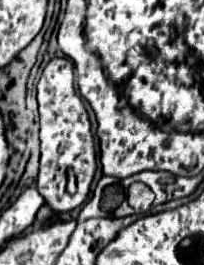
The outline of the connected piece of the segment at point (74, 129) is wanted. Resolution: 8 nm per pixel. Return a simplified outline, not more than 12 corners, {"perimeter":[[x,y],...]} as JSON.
{"perimeter":[[74,66],[38,82],[38,192],[70,212],[90,192],[96,150]]}

